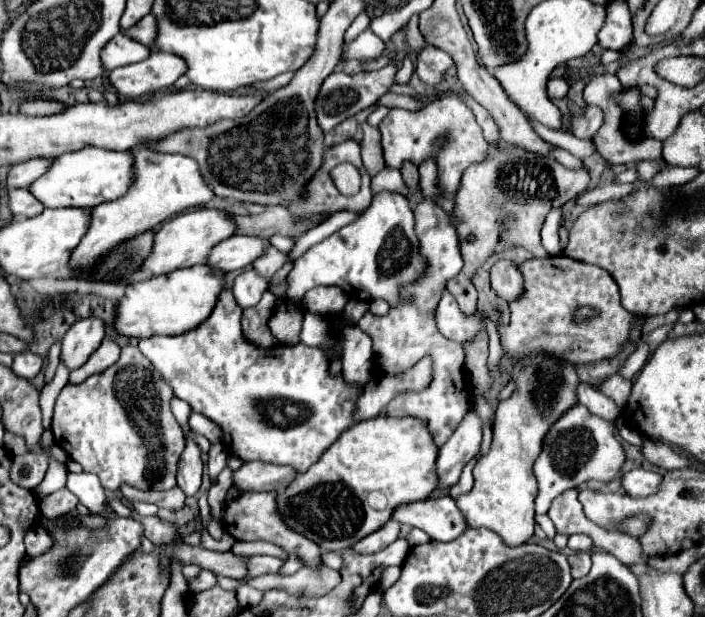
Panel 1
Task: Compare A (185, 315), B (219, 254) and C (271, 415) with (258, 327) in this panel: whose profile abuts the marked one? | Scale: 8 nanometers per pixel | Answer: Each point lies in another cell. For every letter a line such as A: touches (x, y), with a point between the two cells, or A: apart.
A: apart
B: apart
C: touches (248, 339)

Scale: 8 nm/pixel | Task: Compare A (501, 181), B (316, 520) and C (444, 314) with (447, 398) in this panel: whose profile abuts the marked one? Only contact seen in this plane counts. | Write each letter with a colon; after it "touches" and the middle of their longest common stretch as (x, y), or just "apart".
A: touches (461, 257)
B: touches (418, 418)
C: touches (436, 323)

